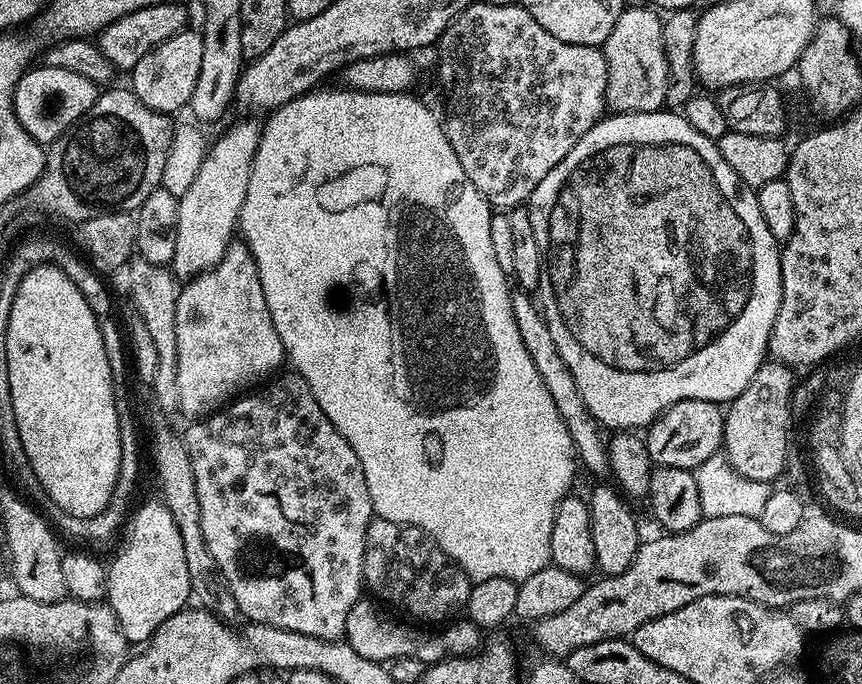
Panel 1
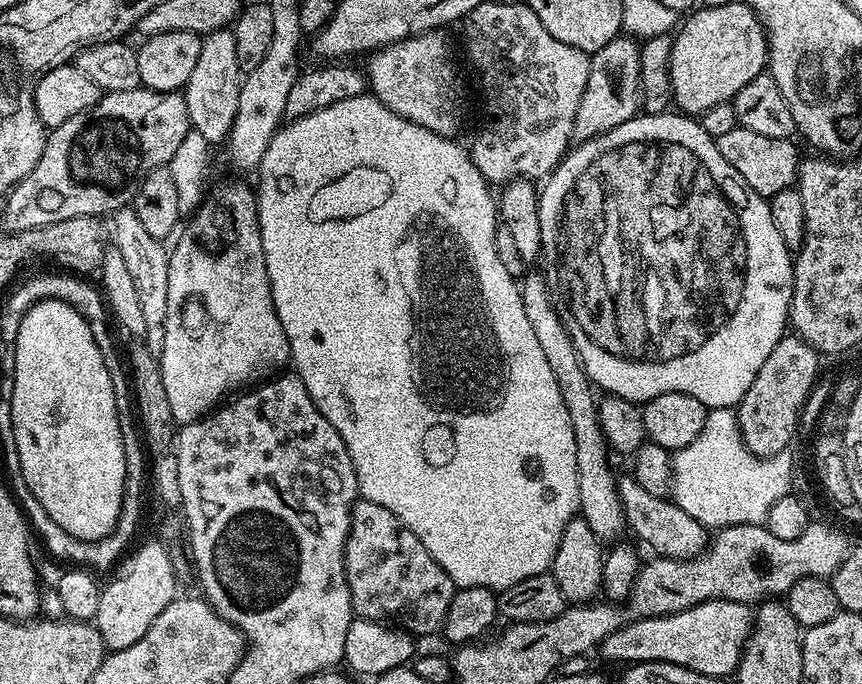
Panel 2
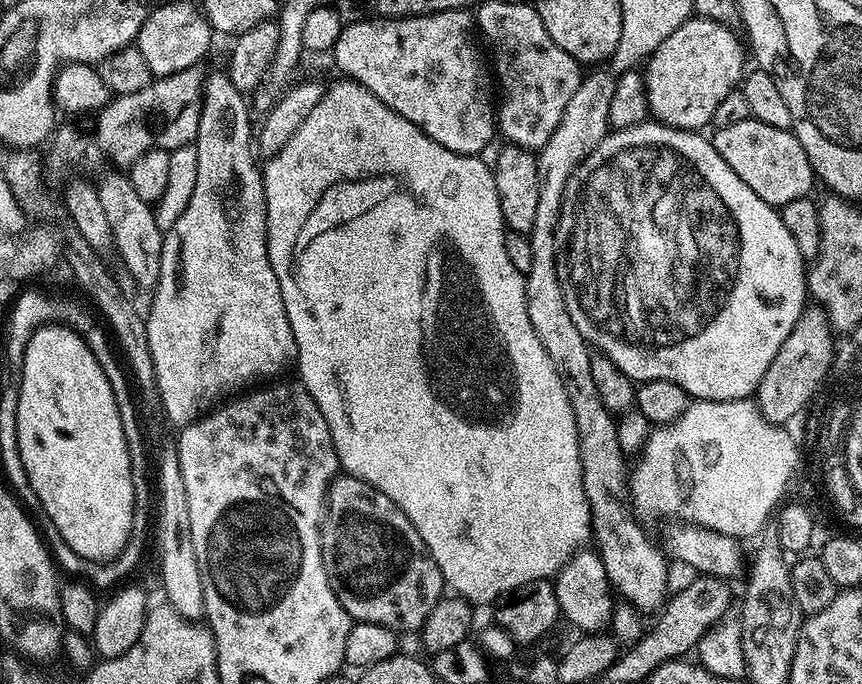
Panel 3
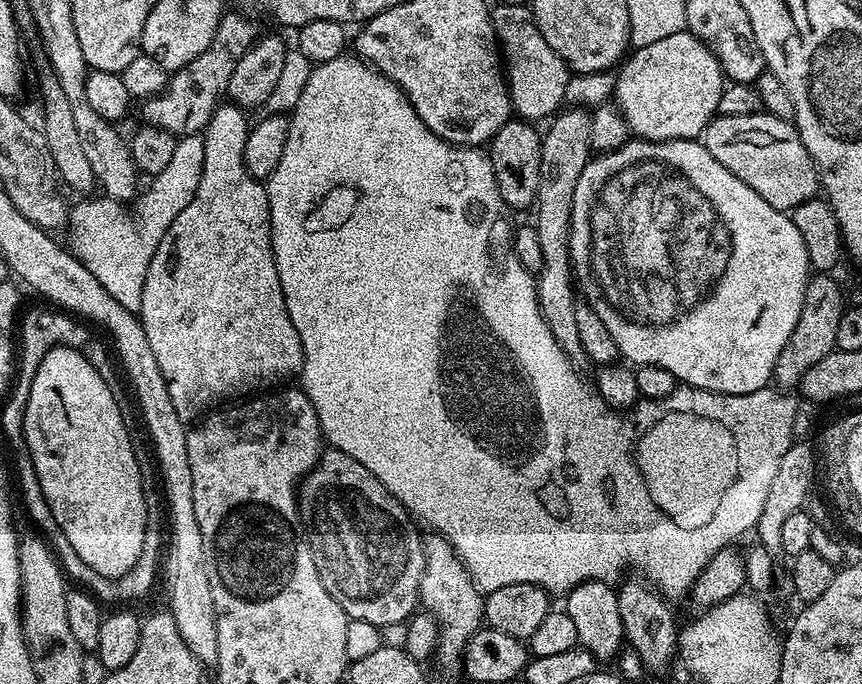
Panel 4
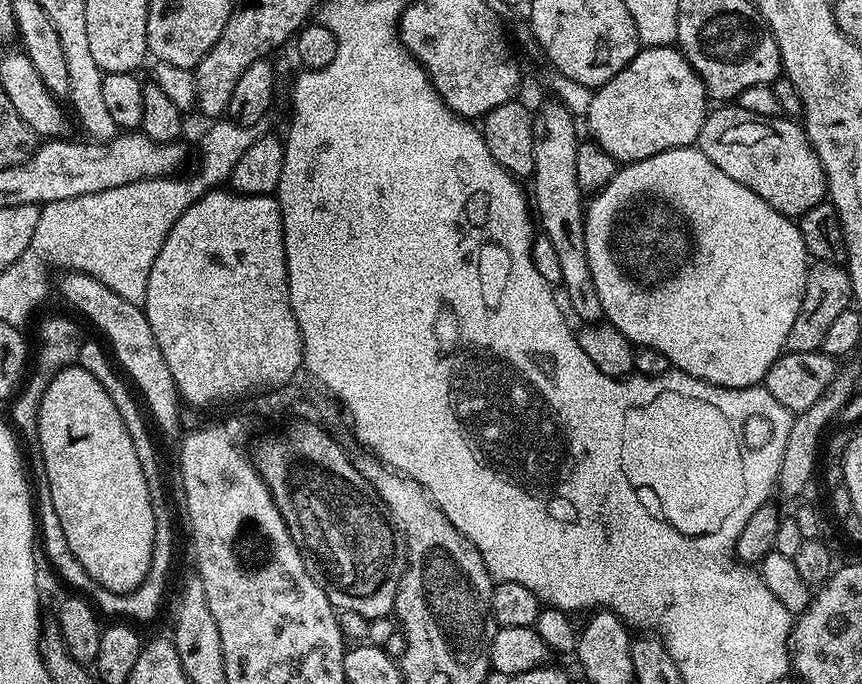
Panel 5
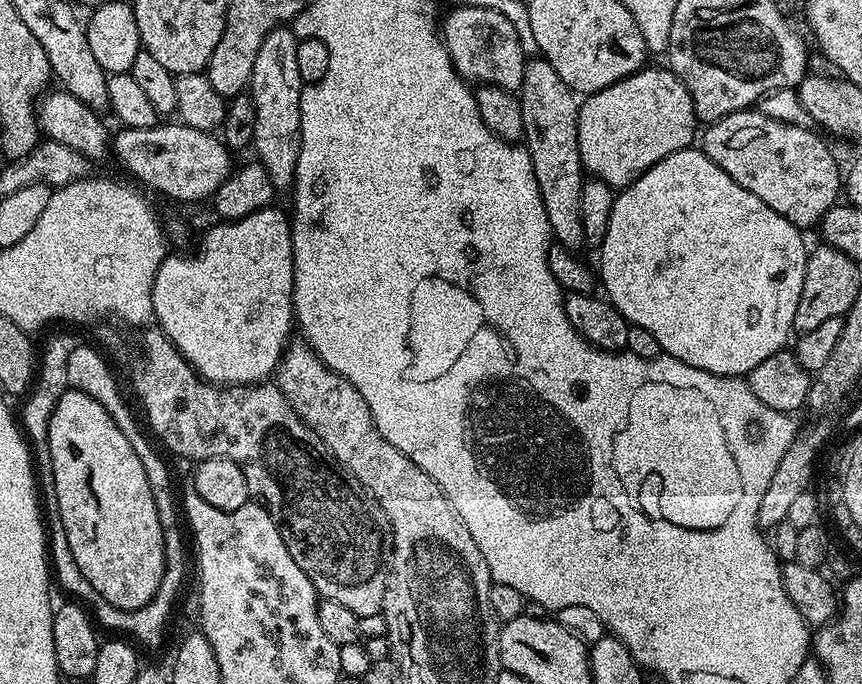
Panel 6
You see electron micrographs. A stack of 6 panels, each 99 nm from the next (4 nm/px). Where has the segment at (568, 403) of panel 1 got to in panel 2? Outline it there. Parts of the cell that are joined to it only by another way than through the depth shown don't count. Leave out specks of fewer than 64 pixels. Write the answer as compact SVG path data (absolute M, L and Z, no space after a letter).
M631 474L621 475L616 481L618 498L622 502L624 523L629 529L636 531L636 536L644 544L653 548L657 557L665 556L671 560L689 560L700 555L710 544L710 532L699 524L686 510L682 510L669 499L650 494L650 490L642 490L642 486Z

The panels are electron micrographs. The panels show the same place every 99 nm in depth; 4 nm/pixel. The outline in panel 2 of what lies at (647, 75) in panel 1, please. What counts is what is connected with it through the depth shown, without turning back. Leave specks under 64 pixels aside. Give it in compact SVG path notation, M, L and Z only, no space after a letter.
M621 34L606 42L602 50L591 53L586 90L582 90L582 102L578 102L578 114L574 114L573 141L593 140L606 134L631 120L641 108L640 44L631 35Z

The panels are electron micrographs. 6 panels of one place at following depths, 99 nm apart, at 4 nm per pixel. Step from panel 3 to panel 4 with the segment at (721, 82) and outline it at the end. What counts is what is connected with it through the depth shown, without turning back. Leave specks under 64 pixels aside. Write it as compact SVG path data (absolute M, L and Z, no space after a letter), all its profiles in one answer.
M685 30L670 34L670 38L661 38L651 46L635 49L619 65L614 103L626 118L628 131L633 137L641 140L695 140L717 115L718 98L722 98L725 83L718 58L698 37Z

